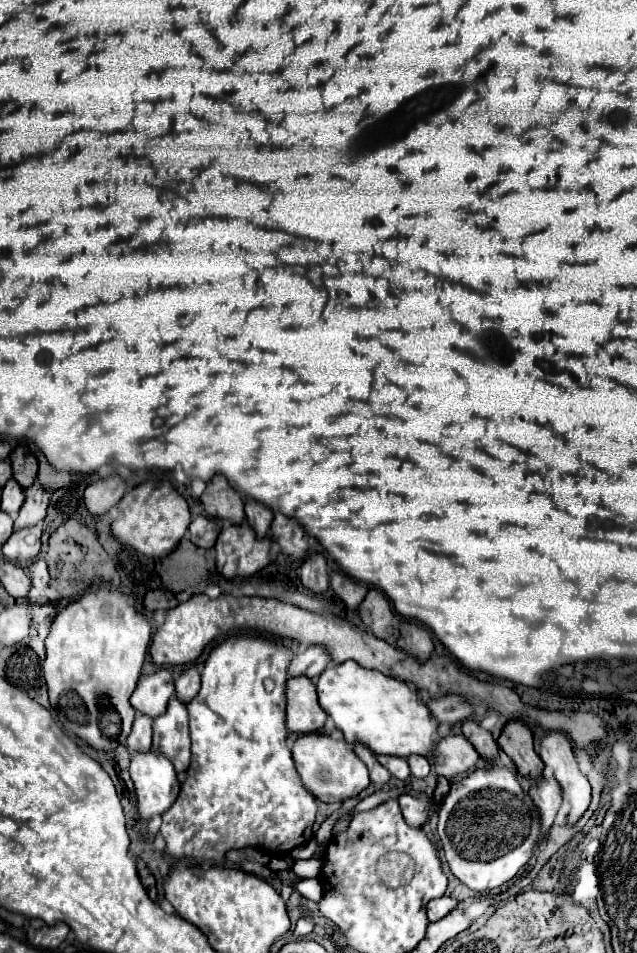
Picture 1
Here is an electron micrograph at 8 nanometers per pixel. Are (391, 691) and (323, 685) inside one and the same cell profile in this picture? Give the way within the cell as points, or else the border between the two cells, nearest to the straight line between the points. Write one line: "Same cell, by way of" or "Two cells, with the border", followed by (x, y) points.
Same cell, by way of (391, 692)

